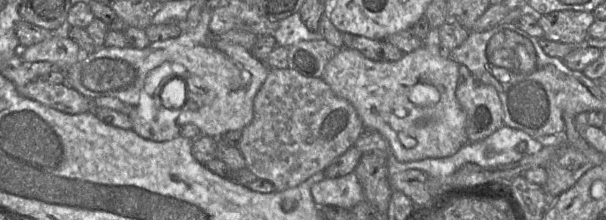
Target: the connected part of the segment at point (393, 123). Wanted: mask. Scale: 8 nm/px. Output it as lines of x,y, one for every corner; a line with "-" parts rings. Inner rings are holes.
431,28
420,48
405,53
397,61
373,61
356,49
343,47
326,64
322,79
335,95
354,106
364,128
375,129
387,139
399,162
410,162
449,157
469,142
465,128
466,114
456,98
460,65
444,54
438,28
-
400,133
415,139
416,144
406,147
401,141

